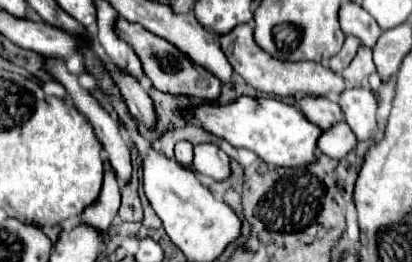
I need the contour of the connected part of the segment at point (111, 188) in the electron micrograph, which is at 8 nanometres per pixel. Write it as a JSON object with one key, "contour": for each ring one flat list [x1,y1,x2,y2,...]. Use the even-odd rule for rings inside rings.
{"contour":[[106,163,102,191,100,191,98,199,82,211,80,221,86,221,88,225,94,225,96,229,102,229,102,233,106,233,112,219,118,213,118,207,120,207,120,185,118,185,114,173,110,173,110,167]]}

